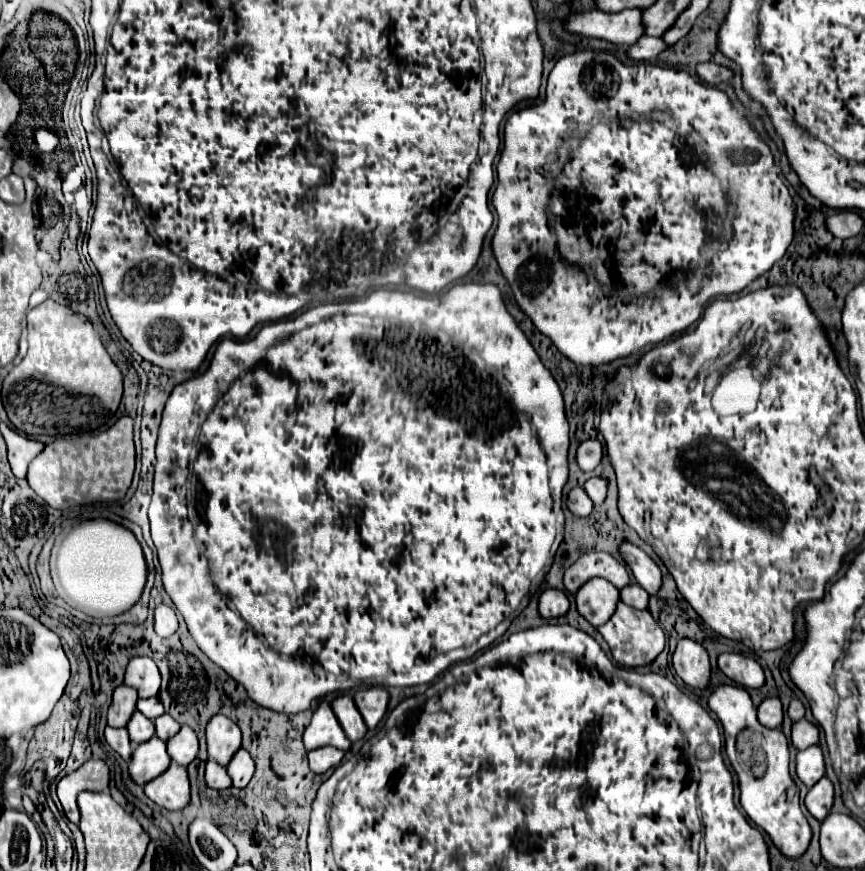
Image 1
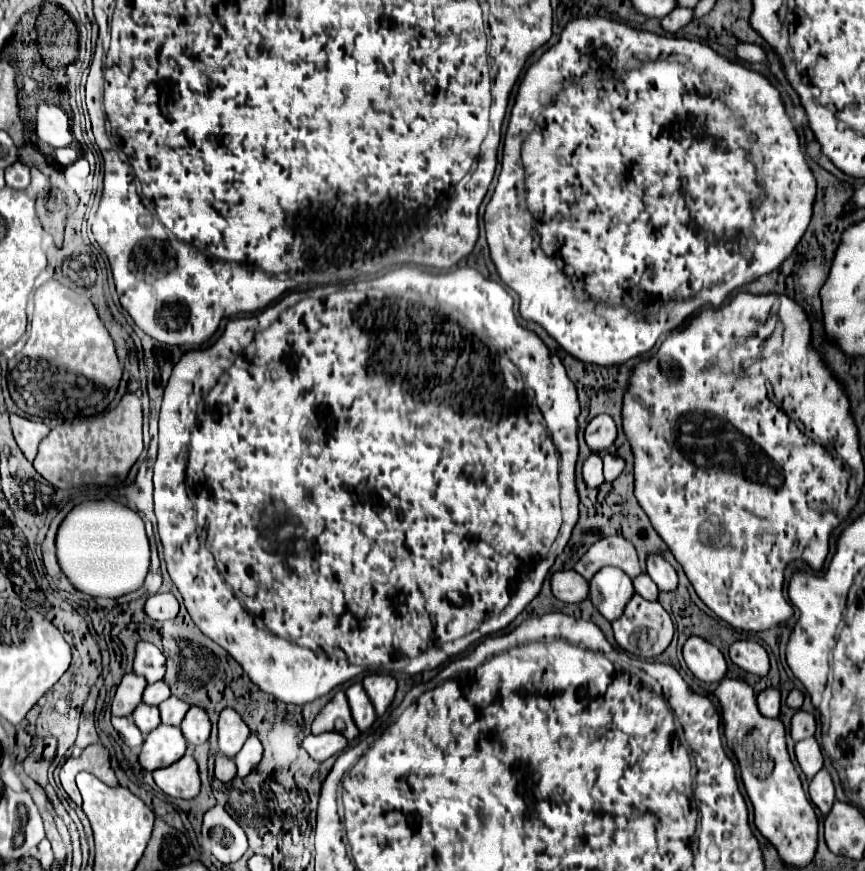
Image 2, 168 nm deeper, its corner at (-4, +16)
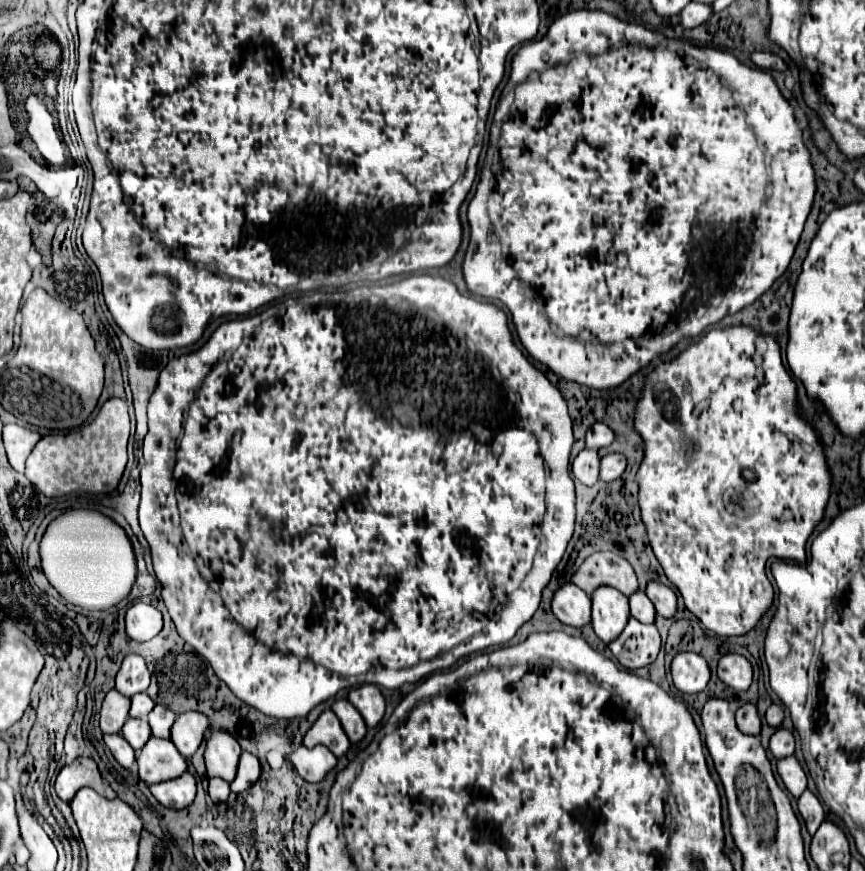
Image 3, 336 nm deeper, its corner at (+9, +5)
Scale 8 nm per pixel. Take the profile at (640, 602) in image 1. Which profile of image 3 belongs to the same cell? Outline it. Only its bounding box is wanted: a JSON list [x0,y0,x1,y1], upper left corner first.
[628,591,656,623]

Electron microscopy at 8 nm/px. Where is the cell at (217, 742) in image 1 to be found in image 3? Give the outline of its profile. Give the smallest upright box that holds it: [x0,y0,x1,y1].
[204,729,242,783]

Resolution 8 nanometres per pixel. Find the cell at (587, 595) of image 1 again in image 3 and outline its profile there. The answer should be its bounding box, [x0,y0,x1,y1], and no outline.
[592,587,630,643]

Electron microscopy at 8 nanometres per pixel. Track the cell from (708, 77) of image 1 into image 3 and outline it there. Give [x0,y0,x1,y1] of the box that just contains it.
[750,53,786,71]

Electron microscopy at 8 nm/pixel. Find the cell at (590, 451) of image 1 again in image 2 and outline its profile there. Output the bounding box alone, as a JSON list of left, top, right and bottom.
[585,414,617,452]

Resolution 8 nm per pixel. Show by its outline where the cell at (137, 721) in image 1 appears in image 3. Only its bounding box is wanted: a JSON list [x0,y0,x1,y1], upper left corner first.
[122,717,152,753]

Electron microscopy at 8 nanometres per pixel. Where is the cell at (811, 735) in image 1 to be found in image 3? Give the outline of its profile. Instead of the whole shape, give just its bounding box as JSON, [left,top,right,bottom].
[770,727,796,759]

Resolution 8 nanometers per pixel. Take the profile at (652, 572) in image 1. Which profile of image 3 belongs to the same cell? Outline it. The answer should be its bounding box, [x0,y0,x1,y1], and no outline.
[646,581,676,617]

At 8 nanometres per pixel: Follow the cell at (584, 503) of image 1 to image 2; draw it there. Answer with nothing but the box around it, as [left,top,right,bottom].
[583,454,603,488]

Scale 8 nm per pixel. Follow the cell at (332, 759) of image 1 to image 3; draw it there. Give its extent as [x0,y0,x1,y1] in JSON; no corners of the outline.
[288,745,338,783]

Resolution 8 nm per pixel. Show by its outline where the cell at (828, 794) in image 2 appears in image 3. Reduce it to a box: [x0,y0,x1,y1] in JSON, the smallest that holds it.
[798,789,824,835]

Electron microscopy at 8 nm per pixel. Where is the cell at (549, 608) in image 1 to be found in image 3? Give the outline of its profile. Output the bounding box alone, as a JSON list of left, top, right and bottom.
[552,583,590,627]

